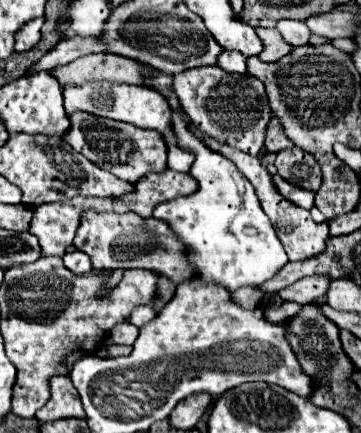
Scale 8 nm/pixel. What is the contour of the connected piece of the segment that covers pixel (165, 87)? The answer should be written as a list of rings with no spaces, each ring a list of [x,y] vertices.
[[[103,52],[103,54],[89,54],[89,56],[73,60],[73,64],[55,68],[51,74],[57,76],[59,84],[67,84],[67,82],[83,84],[83,82],[103,82],[105,80],[105,82],[125,82],[125,84],[137,84],[137,86],[155,88],[157,92],[161,92],[163,96],[169,98],[169,104],[171,104],[173,110],[181,108],[179,98],[175,96],[175,92],[171,88],[173,86],[173,76],[171,74],[165,74],[161,70],[153,70],[147,64],[141,64],[137,60],[129,60],[129,58],[123,58],[123,56],[117,56],[117,54],[107,54],[107,52]]]

